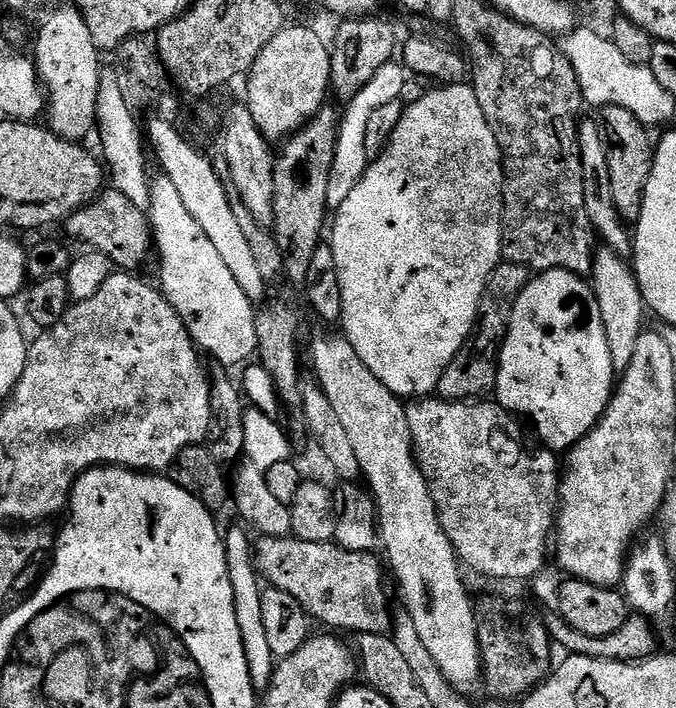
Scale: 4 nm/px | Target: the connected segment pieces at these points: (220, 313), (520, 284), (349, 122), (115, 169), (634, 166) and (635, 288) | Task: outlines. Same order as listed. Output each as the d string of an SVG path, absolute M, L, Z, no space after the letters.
M175 198L156 200L152 204L152 212L150 208L150 223L154 248L158 256L160 252L161 285L159 284L159 287L170 302L170 306L182 318L197 349L204 354L209 352L216 362L224 362L220 360L228 360L232 356L232 344L255 345L257 309L252 309L255 308L253 301L248 299L242 286L238 286L238 282L234 282L234 274L230 274L226 262L222 262L214 242L210 242L210 238L206 238L202 226L198 226L198 222L194 222L194 218L190 218L186 206L182 206L182 202Z
M501 262L490 274L490 278L486 278L486 286L480 299L480 311L473 330L450 362L450 366L446 366L436 387L435 395L439 399L472 402L477 398L487 397L495 389L498 345L504 339L512 302L528 285L529 279L529 269L507 262Z
M390 62L386 66L382 66L382 70L378 70L374 74L374 78L370 78L370 82L366 82L366 86L362 86L362 90L356 97L347 101L345 108L348 109L342 112L338 120L336 153L332 158L332 169L328 171L327 203L329 205L340 205L350 194L350 190L364 177L364 172L370 163L370 158L364 149L366 122L370 122L370 114L378 106L386 106L386 102L401 99L400 91L404 88L404 76L406 77L405 69L399 63Z
M104 70L100 73L98 86L98 102L96 103L96 128L100 132L100 144L104 147L103 163L106 165L107 175L110 177L111 187L117 188L134 206L142 209L149 207L152 200L152 188L148 185L148 160L144 157L146 140L142 130L136 126L137 116L129 108L126 98L122 98L122 90L118 87L115 71Z
M605 104L595 113L598 134L604 143L604 166L606 179L610 186L610 194L614 206L621 219L635 222L640 219L640 206L644 201L644 186L652 169L653 137L648 137L649 129L630 110L622 110L622 106Z
M601 247L592 257L590 283L594 298L598 302L598 310L602 314L602 326L606 326L606 342L610 346L613 369L622 374L630 366L630 358L634 358L634 346L640 333L646 328L644 295L629 261L606 247Z

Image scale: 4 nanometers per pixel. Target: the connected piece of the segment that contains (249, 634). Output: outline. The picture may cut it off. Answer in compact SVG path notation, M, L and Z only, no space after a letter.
M243 527L240 528L232 528L224 536L226 570L230 574L230 587L234 590L234 614L238 618L238 634L242 634L242 646L246 652L246 666L254 687L263 690L272 681L274 657L266 639L266 629L262 619L264 588L254 559L254 544L251 539L248 541L247 534L249 535L249 533Z

